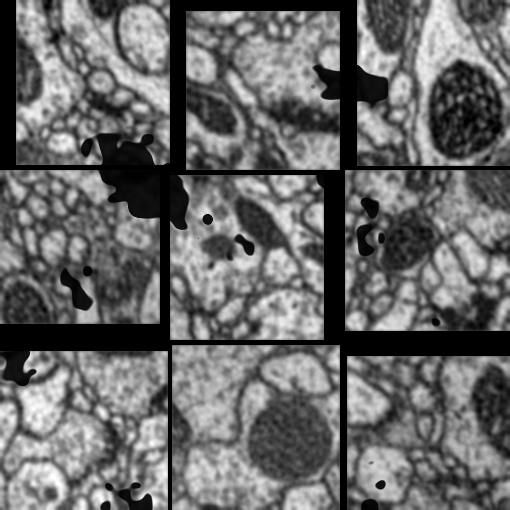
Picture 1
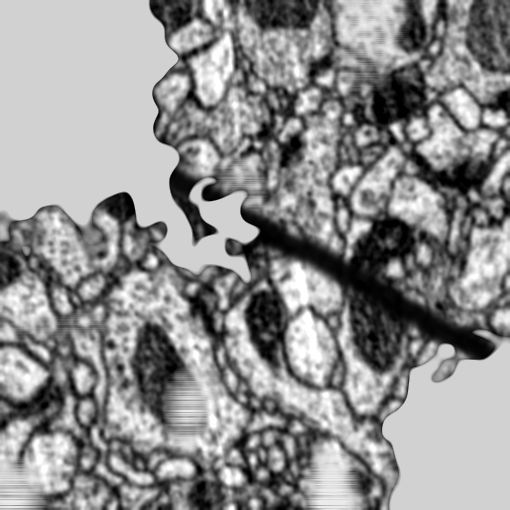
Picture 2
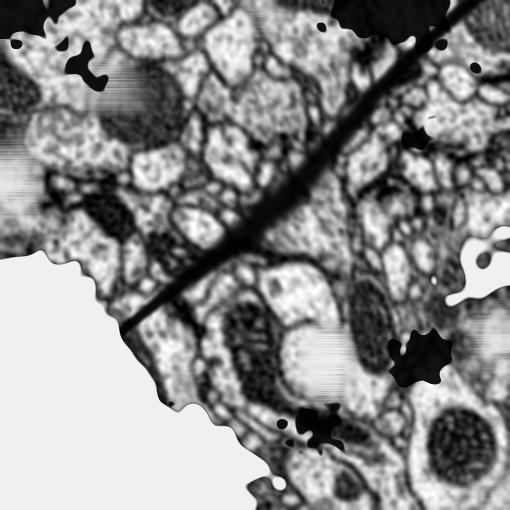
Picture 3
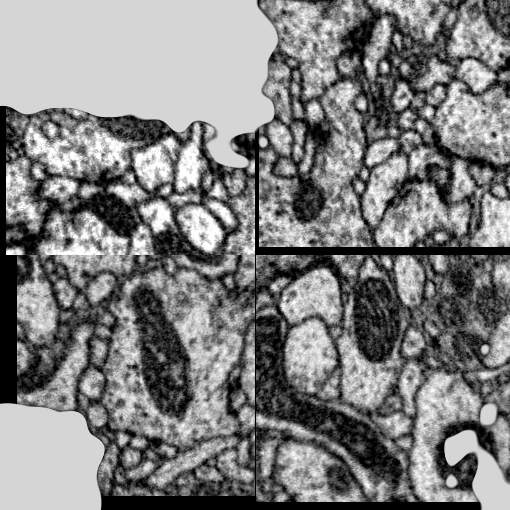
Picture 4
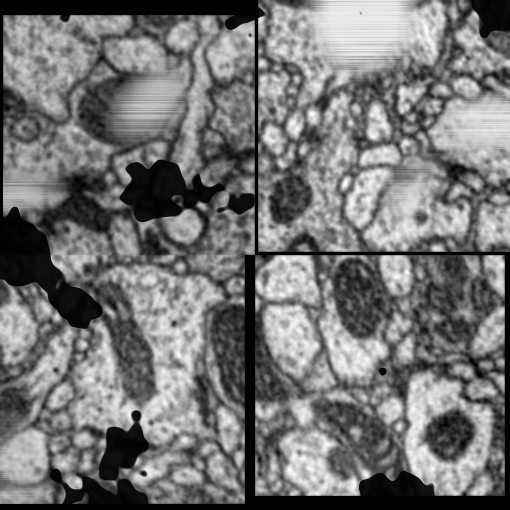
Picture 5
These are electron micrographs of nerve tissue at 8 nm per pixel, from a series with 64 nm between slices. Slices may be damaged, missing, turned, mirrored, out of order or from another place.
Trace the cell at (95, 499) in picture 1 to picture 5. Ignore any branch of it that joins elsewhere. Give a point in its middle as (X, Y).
(275, 141)

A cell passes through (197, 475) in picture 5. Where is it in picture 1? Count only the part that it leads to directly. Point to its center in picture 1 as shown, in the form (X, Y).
(64, 144)

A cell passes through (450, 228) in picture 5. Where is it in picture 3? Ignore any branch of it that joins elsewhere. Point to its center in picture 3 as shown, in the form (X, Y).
(392, 198)

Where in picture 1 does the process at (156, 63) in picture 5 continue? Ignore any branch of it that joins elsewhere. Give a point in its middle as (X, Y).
(301, 374)

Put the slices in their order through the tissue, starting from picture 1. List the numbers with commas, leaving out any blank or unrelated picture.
1, 2, 3, 4, 5

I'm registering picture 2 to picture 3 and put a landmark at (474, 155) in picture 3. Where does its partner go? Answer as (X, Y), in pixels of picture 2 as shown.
(482, 186)

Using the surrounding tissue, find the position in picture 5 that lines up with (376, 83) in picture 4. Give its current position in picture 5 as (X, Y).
(375, 91)

